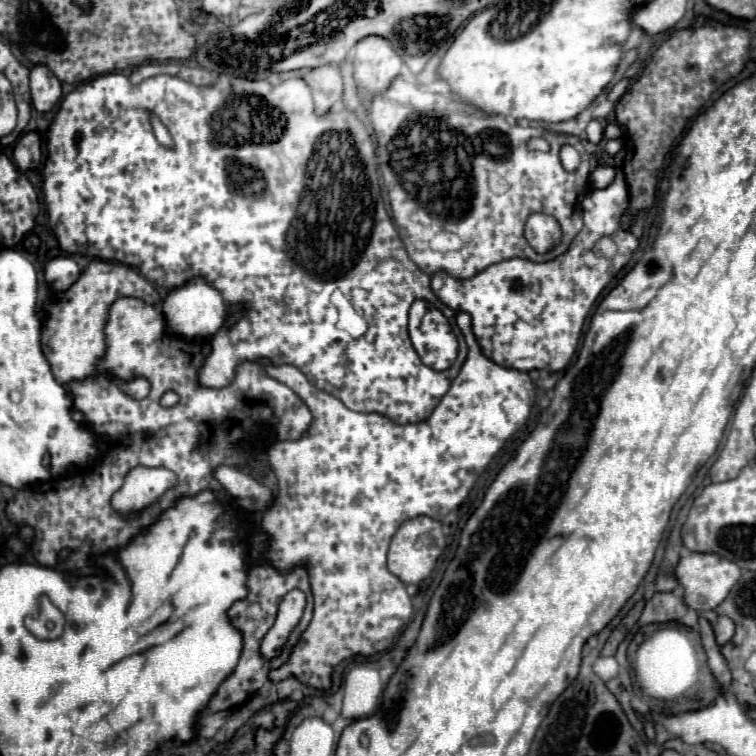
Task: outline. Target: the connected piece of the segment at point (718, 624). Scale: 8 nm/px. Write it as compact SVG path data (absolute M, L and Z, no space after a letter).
M718 616L718 620L712 624L718 646L724 646L734 636L734 622L728 616Z

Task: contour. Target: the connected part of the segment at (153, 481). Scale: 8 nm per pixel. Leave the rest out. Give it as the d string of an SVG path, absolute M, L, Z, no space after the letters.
M146 466L132 468L118 492L114 492L110 504L120 514L136 514L142 508L158 500L168 488L176 484L176 476L170 470L154 470Z

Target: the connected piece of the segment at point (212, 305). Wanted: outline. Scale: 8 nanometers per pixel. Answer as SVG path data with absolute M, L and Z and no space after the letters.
M192 278L166 296L162 312L170 332L184 336L186 340L210 340L220 328L220 292L208 286L202 278Z

